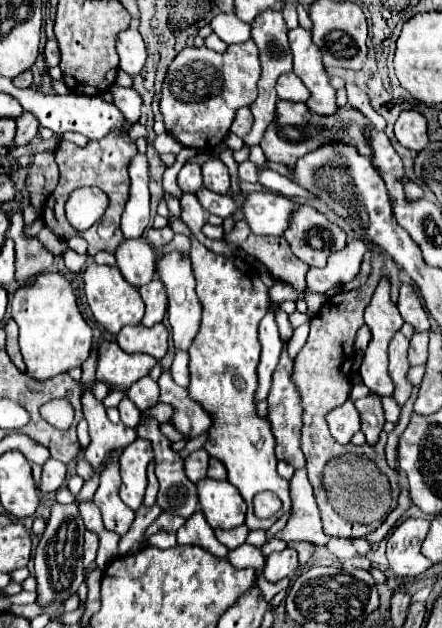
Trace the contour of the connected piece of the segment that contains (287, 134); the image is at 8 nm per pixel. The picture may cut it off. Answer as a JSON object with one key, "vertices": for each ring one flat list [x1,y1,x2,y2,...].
{"vertices":[[277,101,275,109,275,121,267,127,265,137,261,139,261,149,267,155,269,161,283,163,289,169,295,167,297,159,305,157,307,153,329,145,329,143,345,143,353,145,359,155,367,157,373,161,373,149,369,145,369,129,367,129,367,119,357,111,355,107,337,107,335,115,317,115,313,113,305,103,293,103,293,101]]}

